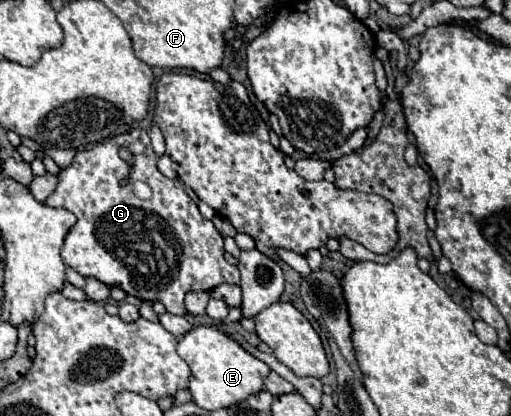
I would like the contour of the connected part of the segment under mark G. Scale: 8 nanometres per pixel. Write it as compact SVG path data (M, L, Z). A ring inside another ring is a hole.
M133 128L131 132L111 138L107 142L77 150L71 166L63 168L57 178L59 184L55 192L45 200L45 204L51 208L65 208L75 214L77 222L65 236L61 258L65 266L77 270L81 276L97 278L107 286L117 286L139 300L163 302L167 312L179 316L183 316L183 300L187 292L209 292L225 282L239 284L237 266L231 266L223 256L225 250L221 234L215 230L211 220L205 220L199 214L197 204L185 192L183 182L169 180L157 170L157 156L151 148L151 140L145 130ZM121 148L127 148L131 152L131 164L119 156ZM135 180L145 180L151 186L153 196L149 200L139 200L133 194L131 184Z

